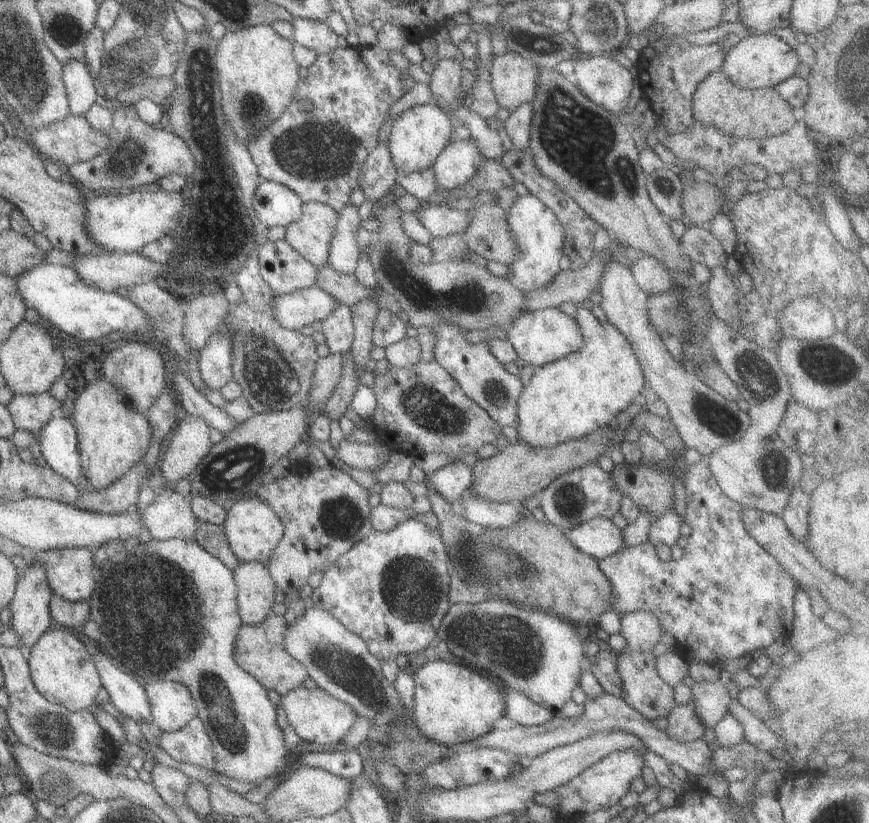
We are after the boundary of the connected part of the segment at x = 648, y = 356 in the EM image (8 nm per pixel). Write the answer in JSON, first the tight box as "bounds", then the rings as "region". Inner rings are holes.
{"bounds":[597,258,749,456],"region":[[[609,258],[599,278],[597,292],[601,296],[598,308],[605,316],[605,320],[615,326],[629,342],[641,366],[645,385],[665,403],[669,421],[673,424],[685,449],[694,449],[701,456],[709,455],[719,446],[739,440],[749,427],[748,415],[739,410],[736,402],[724,400],[711,388],[704,386],[691,370],[686,370],[673,360],[673,356],[669,354],[660,337],[647,322],[647,296],[633,282],[629,267],[623,266],[615,258]]]}

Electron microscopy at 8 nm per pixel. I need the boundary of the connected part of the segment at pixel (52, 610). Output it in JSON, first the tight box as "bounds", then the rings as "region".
{"bounds":[48,595,91,630],"region":[[[56,595],[51,596],[48,608],[51,619],[67,630],[83,626],[89,620],[89,610],[91,610],[91,606],[85,600],[72,602]]]}

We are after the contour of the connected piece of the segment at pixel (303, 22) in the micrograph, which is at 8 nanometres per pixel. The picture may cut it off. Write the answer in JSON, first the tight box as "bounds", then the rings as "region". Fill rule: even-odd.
{"bounds":[290,17,338,56],"region":[[[293,17],[290,24],[293,26],[291,42],[313,51],[316,56],[337,46],[338,36],[323,21]]]}

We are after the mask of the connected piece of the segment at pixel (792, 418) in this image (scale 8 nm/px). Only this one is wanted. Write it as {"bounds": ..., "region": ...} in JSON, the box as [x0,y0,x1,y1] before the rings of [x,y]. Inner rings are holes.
{"bounds":[775,401,817,454],"region":[[[788,401],[783,420],[775,432],[783,444],[793,446],[799,454],[803,454],[801,450],[805,450],[805,452],[811,450],[813,440],[815,440],[811,436],[816,436],[817,426],[811,410]]]}

